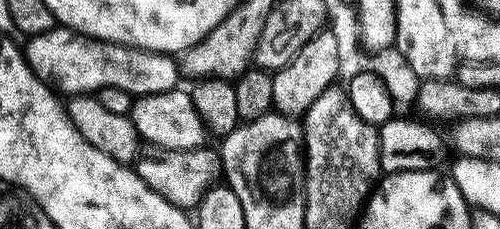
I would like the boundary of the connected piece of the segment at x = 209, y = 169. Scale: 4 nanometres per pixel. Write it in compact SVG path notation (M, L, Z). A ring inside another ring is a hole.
M147 145L145 149L139 153L136 159L136 169L140 180L144 180L144 184L148 184L148 188L152 188L152 192L156 192L164 200L171 202L173 206L179 206L181 210L187 212L193 211L201 204L202 198L223 177L222 155L217 149L206 150L207 148L199 148L196 150L169 150L168 148L160 148L159 146Z

